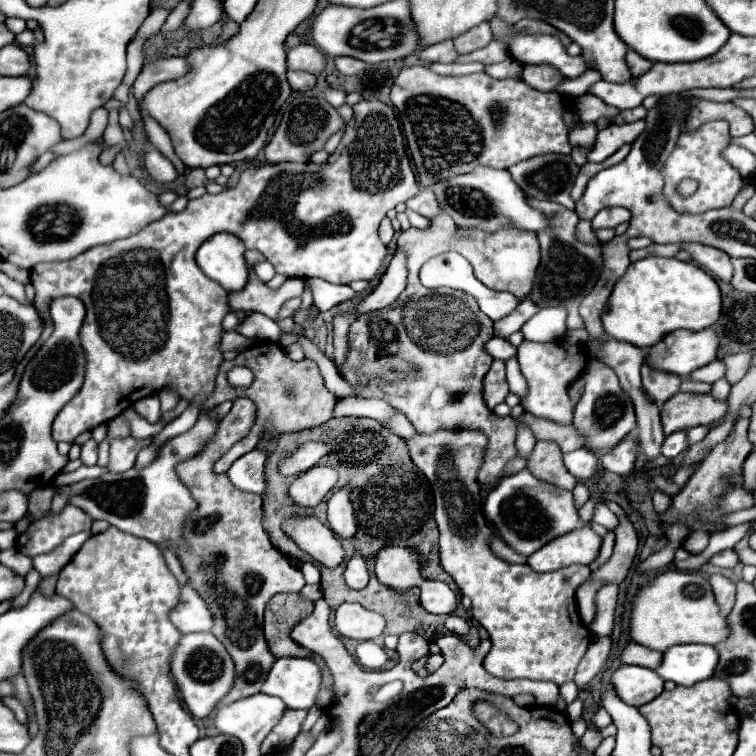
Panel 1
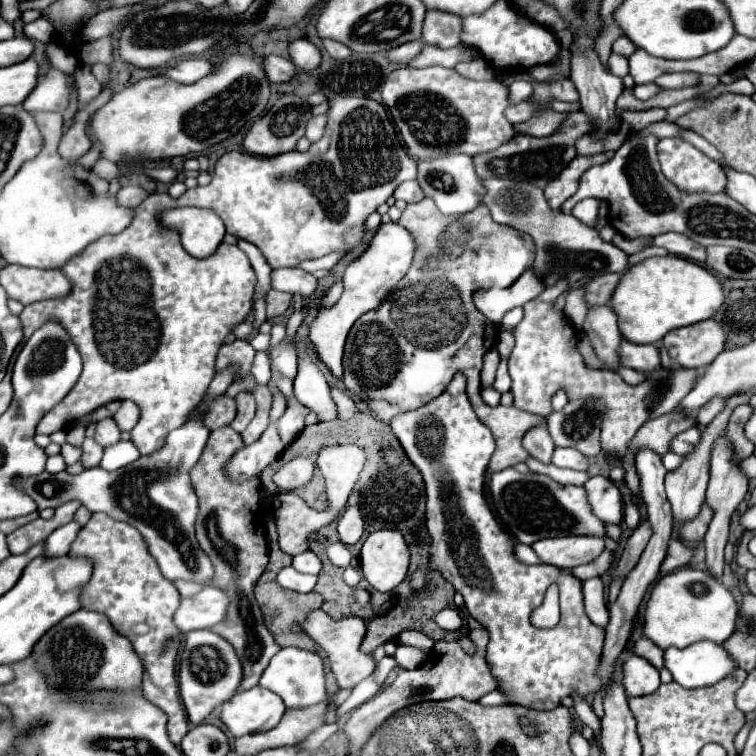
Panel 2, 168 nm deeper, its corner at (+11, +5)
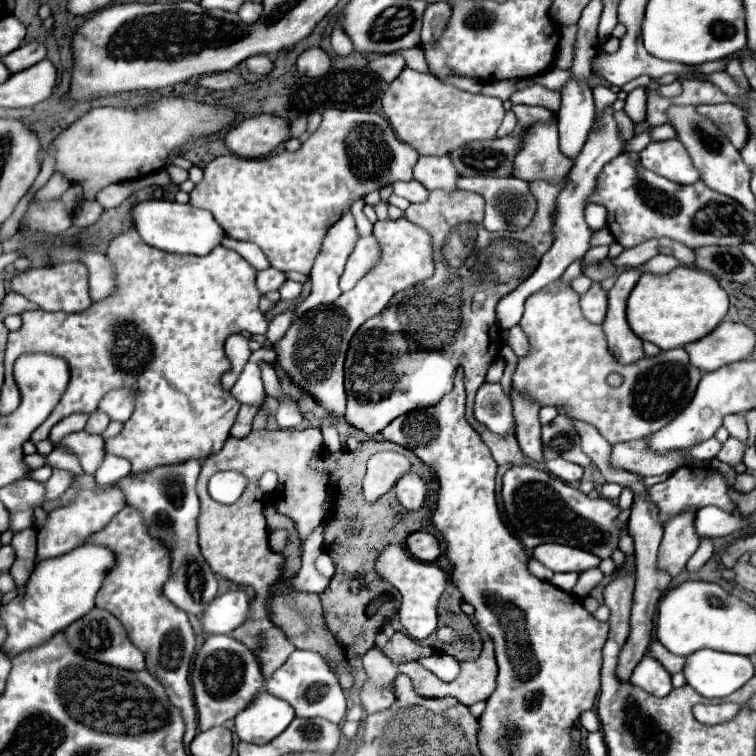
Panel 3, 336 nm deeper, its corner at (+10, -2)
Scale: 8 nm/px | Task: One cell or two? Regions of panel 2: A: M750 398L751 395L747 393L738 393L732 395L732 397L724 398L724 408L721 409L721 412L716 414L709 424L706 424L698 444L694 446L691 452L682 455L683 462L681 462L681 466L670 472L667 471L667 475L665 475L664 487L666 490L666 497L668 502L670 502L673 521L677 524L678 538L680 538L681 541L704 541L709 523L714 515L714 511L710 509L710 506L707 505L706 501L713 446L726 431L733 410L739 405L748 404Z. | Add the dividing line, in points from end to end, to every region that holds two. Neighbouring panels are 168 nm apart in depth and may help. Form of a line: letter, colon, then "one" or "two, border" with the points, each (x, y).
A: two, border (706, 501), (694, 517), (677, 524)

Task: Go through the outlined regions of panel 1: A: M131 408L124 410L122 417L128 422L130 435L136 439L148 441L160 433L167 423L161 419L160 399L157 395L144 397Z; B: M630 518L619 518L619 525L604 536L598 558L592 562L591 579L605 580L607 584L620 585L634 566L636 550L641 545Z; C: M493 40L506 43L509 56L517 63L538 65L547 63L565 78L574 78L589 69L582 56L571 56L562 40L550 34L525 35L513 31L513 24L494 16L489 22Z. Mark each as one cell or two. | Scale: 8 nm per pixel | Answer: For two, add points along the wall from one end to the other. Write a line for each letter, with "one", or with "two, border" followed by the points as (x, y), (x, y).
A: two, border (135, 412), (152, 423), (156, 422), (160, 417)
B: two, border (613, 531), (614, 545), (610, 558), (591, 572)
C: one

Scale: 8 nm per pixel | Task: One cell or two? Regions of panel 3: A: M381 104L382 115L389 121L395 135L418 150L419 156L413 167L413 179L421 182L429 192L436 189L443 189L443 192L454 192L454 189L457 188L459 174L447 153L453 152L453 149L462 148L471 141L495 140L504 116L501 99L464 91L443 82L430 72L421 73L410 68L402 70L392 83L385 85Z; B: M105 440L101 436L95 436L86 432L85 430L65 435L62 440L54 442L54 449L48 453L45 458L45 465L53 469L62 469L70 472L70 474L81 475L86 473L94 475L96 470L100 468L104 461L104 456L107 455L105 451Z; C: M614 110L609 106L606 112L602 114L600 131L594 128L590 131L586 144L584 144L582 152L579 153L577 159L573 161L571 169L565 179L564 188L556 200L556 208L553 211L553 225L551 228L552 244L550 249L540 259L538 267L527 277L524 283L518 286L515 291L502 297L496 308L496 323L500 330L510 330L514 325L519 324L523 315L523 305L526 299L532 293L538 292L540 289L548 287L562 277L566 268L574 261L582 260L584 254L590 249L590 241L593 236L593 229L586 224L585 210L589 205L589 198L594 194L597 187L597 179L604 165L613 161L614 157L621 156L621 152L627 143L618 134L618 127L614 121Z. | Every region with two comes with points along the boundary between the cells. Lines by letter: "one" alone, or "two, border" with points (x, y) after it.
A: two, border (446, 155), (421, 154), (419, 156)
B: two, border (55, 448), (63, 447), (70, 451), (77, 458), (83, 471)
C: one

